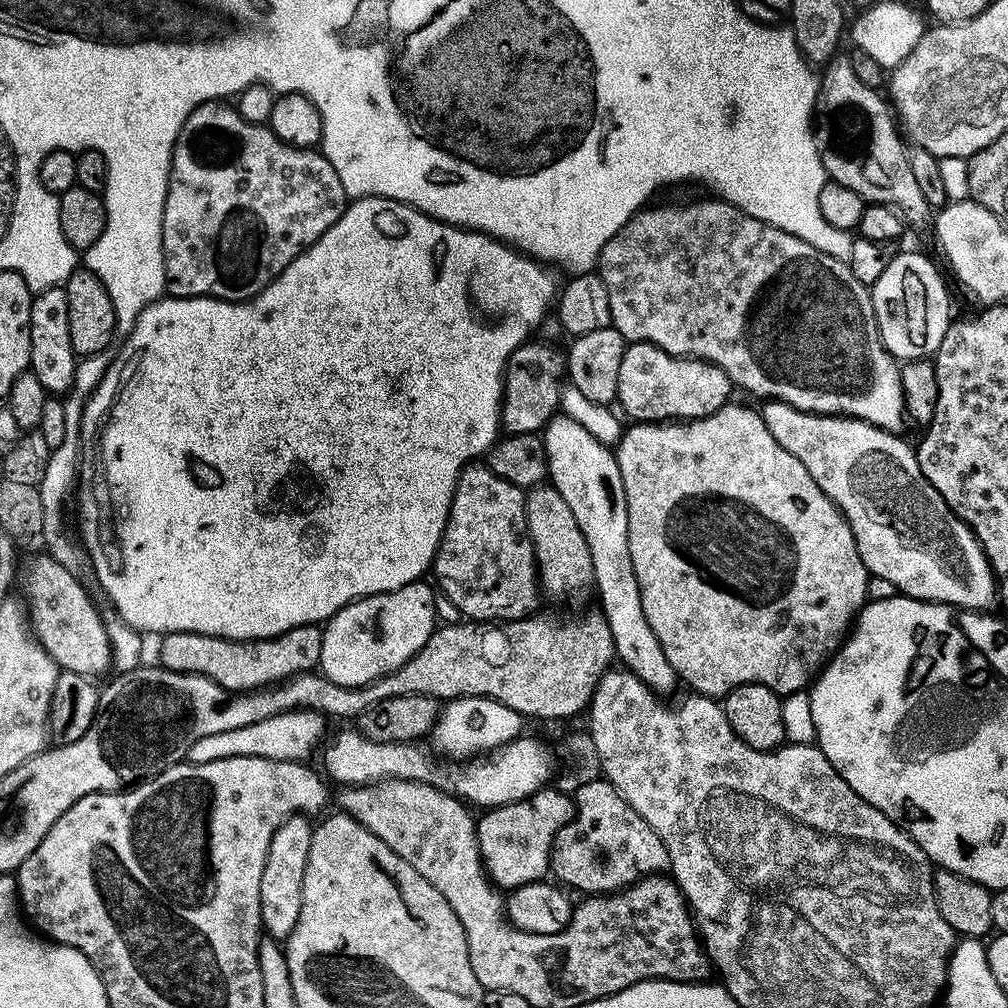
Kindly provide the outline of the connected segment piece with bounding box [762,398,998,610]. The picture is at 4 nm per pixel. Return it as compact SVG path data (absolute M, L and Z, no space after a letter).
M769 399L765 408L762 408L762 415L766 426L774 434L774 438L780 441L780 445L788 452L792 452L803 464L807 470L816 479L816 484L821 490L827 494L837 505L840 511L844 513L844 517L848 520L848 525L852 528L854 538L858 539L858 534L862 536L870 536L874 534L874 544L876 548L886 546L892 552L892 562L894 564L882 564L882 574L879 579L884 582L897 584L899 591L905 596L912 596L915 600L934 600L938 602L938 582L942 578L952 578L954 582L966 582L966 594L968 590L974 592L974 598L970 602L962 602L959 607L965 610L982 610L982 592L986 590L986 584L998 584L998 577L992 571L992 562L988 558L988 554L983 543L976 541L977 533L974 531L968 521L962 519L951 506L944 501L942 494L932 485L929 480L922 474L920 463L916 457L916 448L908 445L903 435L895 432L888 432L885 428L879 428L877 424L871 424L868 420L860 420L855 416L845 416L843 414L821 414L818 412L806 412L802 408L795 408L792 404L787 404L785 400Z

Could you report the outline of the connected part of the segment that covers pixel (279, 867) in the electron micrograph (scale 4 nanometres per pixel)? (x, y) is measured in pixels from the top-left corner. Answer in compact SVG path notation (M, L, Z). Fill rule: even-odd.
M293 814L287 816L274 830L274 838L270 838L270 850L266 854L266 866L262 870L262 886L260 887L260 922L265 933L268 932L280 942L287 941L288 935L293 932L298 922L298 914L304 905L302 888L306 878L306 858L310 858L310 842L312 841L313 821L307 820L307 815Z

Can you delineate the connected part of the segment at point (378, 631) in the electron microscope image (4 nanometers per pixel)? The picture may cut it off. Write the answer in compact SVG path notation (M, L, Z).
M425 582L407 584L398 590L379 592L373 596L361 596L339 608L323 625L322 654L320 655L319 671L336 684L347 688L358 688L373 680L400 668L411 656L426 644L438 627L436 621L436 596L432 588Z

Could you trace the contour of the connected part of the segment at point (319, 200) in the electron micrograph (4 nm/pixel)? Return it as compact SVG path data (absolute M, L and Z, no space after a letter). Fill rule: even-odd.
M219 99L197 106L186 118L172 148L163 250L166 288L173 296L214 296L218 300L257 296L294 258L316 244L350 203L342 178L338 178L323 151L282 140L268 124L246 122L228 104Z

